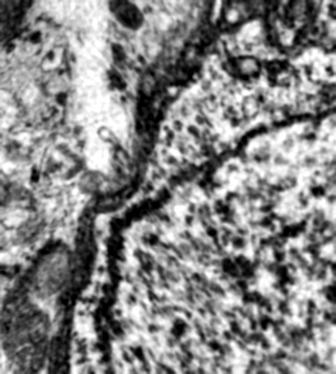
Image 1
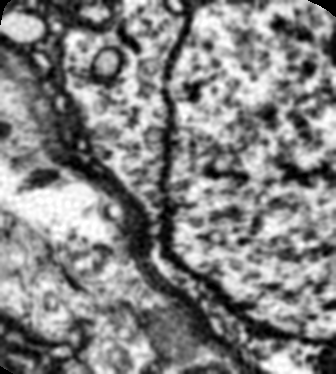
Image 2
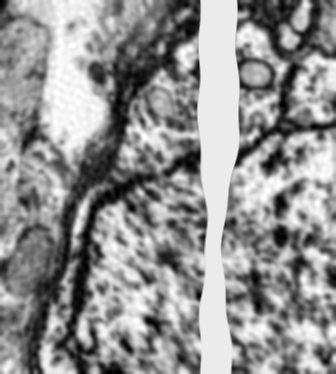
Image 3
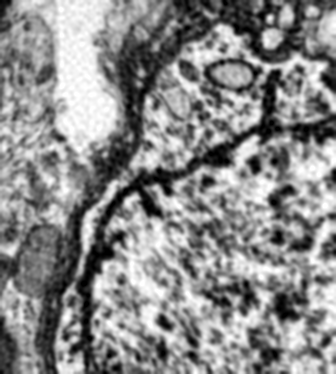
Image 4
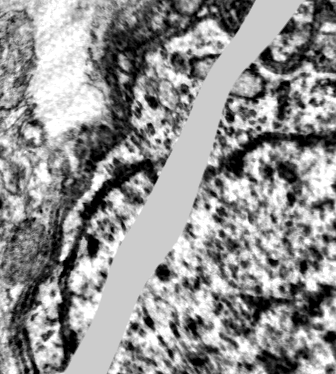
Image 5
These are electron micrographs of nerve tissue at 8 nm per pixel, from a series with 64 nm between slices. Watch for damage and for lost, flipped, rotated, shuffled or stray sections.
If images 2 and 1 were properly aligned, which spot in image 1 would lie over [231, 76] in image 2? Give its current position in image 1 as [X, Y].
[296, 183]

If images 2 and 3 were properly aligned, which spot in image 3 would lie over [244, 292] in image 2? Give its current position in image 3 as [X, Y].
[101, 305]

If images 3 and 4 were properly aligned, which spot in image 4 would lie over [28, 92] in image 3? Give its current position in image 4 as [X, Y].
[42, 93]

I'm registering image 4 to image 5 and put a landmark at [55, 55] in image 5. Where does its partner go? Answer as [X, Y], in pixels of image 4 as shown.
[68, 63]

